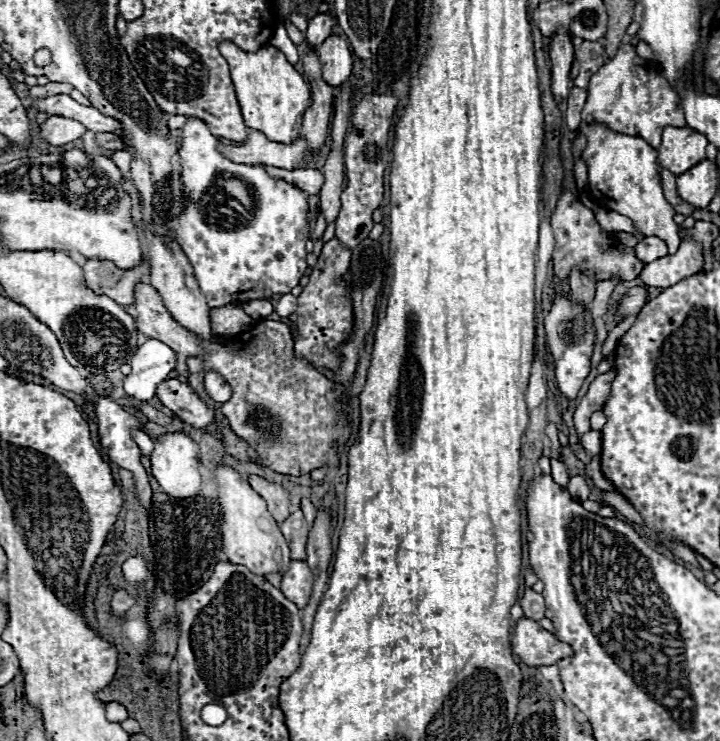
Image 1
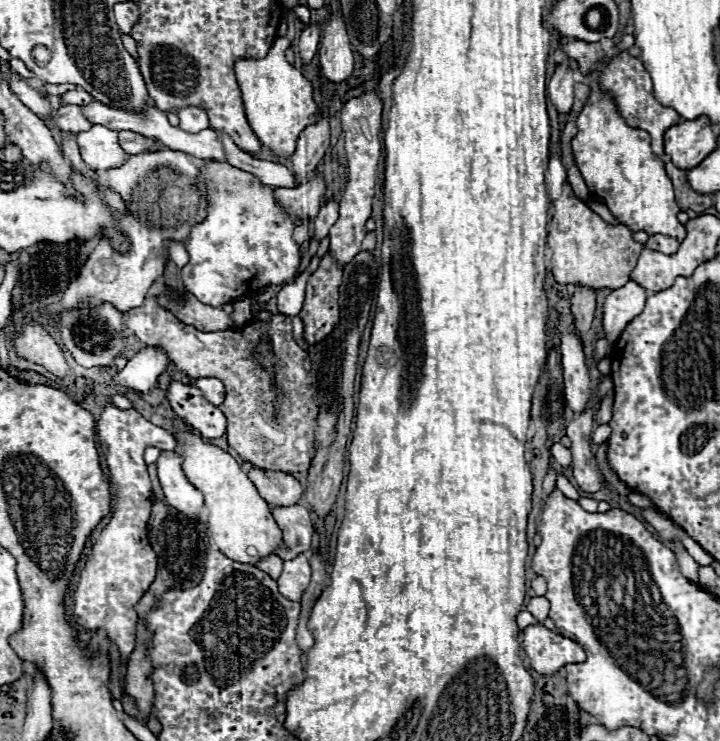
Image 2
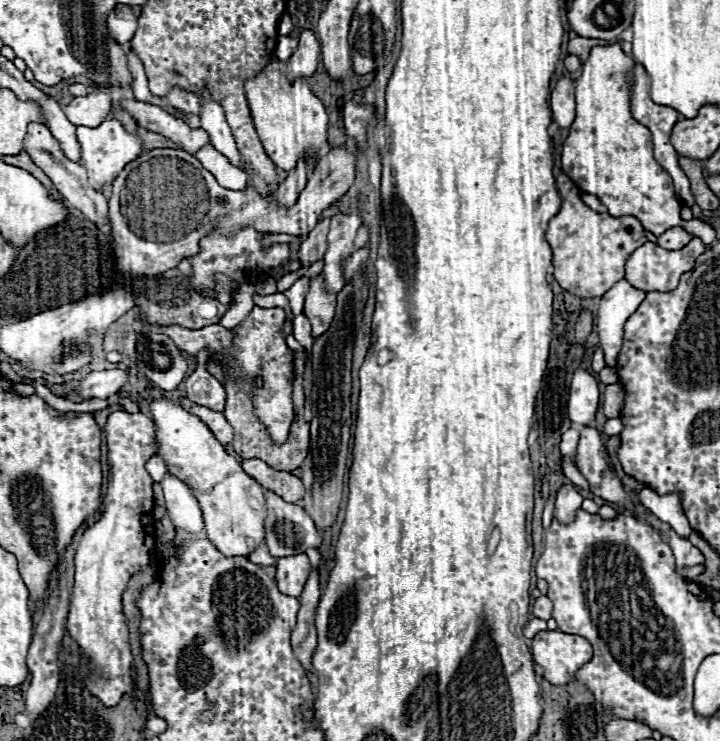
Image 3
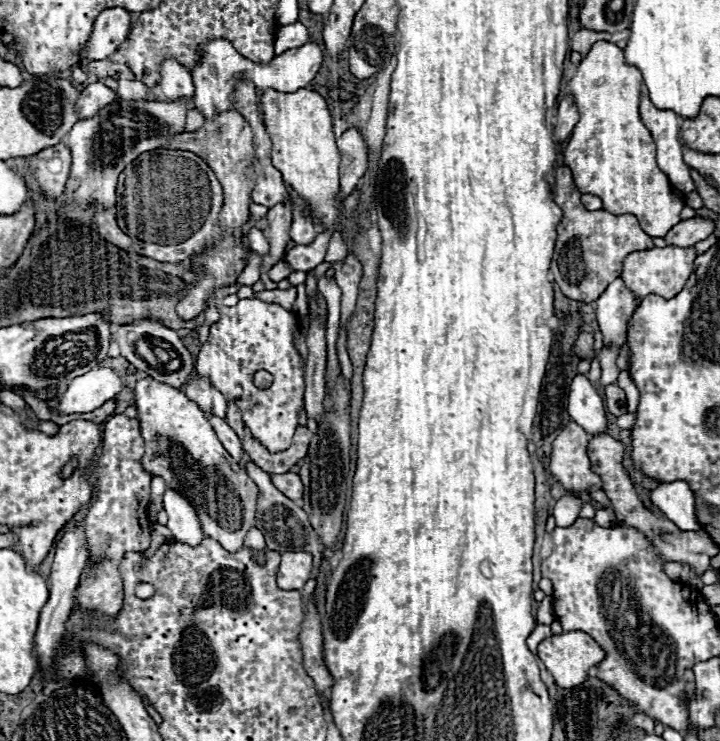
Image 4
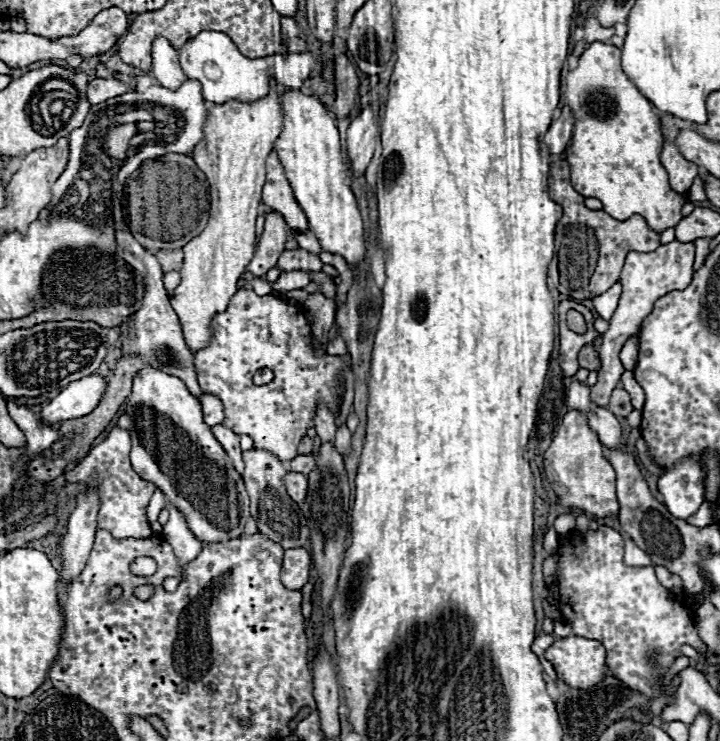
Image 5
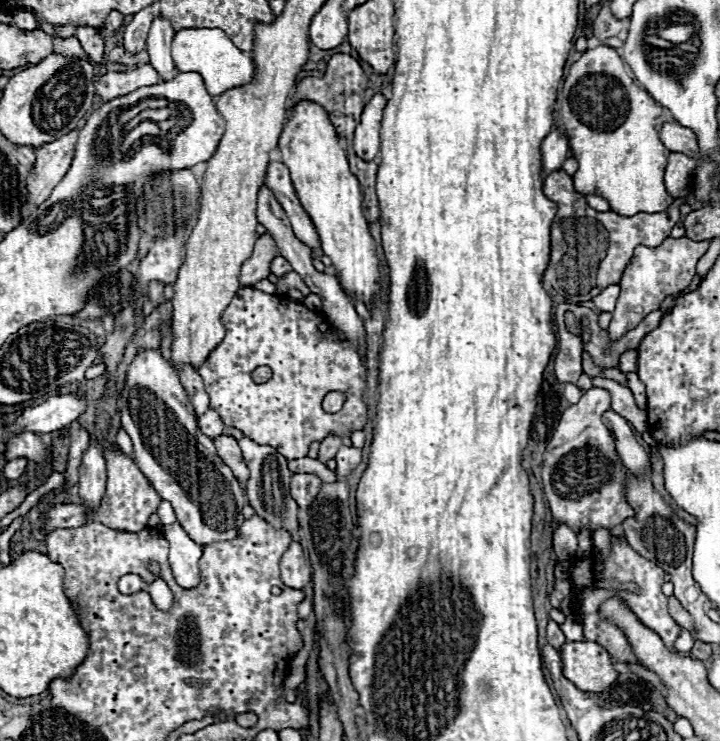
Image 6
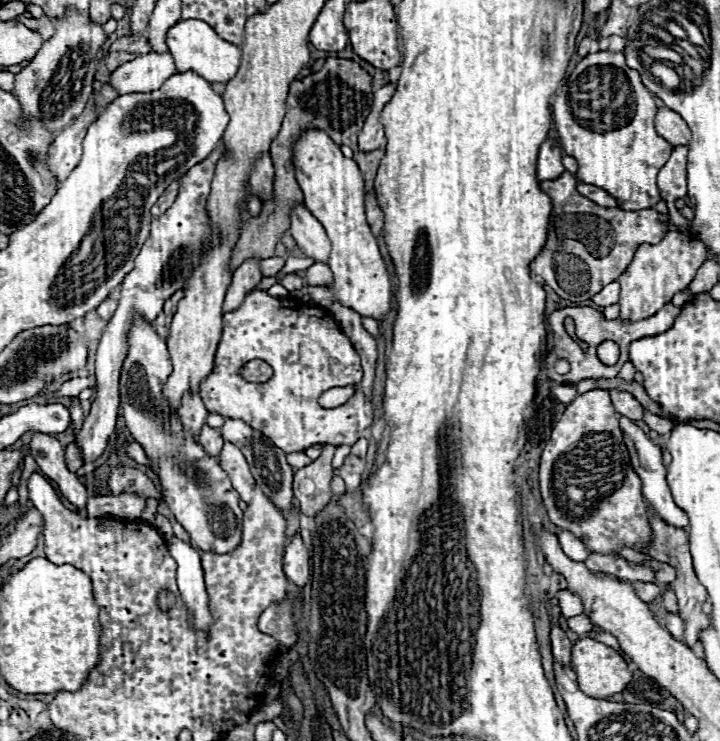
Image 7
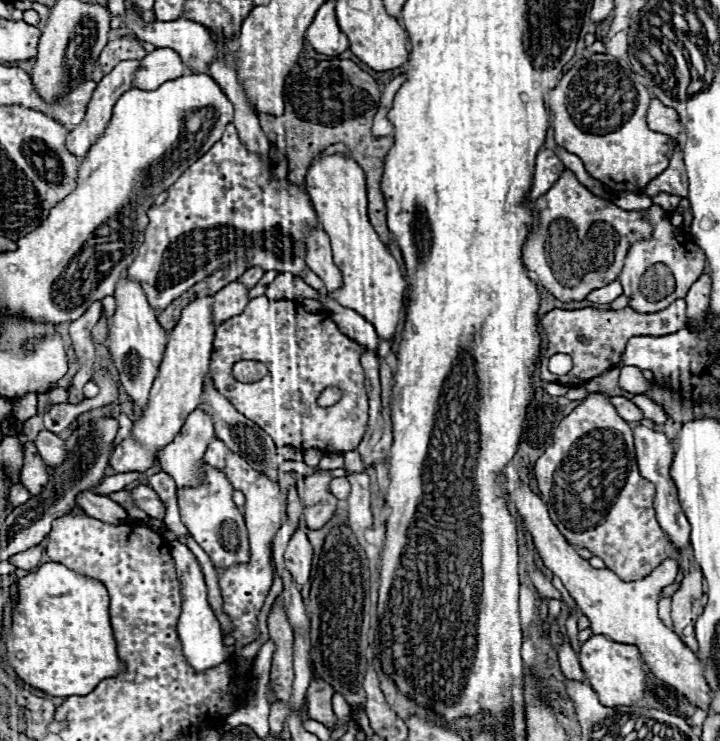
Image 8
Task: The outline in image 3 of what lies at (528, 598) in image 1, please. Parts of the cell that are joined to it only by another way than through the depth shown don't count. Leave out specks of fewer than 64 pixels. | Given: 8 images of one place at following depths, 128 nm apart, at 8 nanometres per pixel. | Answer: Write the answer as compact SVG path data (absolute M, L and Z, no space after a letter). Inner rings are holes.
M540 596L540 598L534 602L532 616L538 616L540 620L548 620L548 618L552 616L552 602L548 600L548 596Z

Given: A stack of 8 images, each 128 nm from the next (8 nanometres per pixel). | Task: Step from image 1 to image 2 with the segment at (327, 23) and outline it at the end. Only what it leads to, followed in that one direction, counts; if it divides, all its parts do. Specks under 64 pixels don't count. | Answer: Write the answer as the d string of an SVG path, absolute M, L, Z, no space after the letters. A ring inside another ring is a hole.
M312 24L306 30L302 30L302 36L298 40L298 54L304 64L312 62L316 50L318 50L318 42L320 42L320 26L318 24Z

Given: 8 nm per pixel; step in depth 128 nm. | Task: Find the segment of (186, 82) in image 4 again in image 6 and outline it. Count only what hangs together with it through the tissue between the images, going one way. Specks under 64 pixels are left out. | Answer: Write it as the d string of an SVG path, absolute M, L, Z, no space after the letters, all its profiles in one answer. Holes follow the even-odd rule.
M156 18L150 26L146 50L150 54L150 64L158 70L158 74L164 80L172 80L178 70L174 66L174 60L170 56L170 44L174 38L174 28L168 18Z

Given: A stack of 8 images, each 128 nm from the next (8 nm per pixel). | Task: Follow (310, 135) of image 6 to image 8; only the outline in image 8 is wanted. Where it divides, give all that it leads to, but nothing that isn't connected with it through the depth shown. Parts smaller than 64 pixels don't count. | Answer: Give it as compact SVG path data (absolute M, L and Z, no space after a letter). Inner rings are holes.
M340 152L324 156L322 160L316 156L306 174L306 188L318 220L332 240L334 262L344 276L344 286L328 296L338 300L342 306L356 310L374 324L382 340L392 342L404 309L408 282L404 280L394 256L388 252L386 244L378 238L376 230L368 222L366 180L362 168Z

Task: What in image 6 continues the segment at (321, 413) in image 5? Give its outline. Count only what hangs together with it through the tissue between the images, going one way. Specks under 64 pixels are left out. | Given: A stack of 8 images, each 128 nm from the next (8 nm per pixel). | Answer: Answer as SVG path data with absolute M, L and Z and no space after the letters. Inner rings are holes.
M328 436L320 442L320 454L318 454L318 460L322 460L322 464L326 464L328 460L332 460L338 452L338 448L342 446L342 440L338 436Z

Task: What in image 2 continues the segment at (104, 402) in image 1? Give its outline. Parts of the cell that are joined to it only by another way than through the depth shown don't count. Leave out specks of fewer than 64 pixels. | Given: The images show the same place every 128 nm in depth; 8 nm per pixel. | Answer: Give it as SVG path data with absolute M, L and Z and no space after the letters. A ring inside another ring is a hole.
M106 404L96 422L96 429L100 448L106 454L116 504L110 522L92 542L90 552L86 554L78 586L72 594L72 622L84 632L104 630L118 648L120 658L128 660L136 646L138 614L134 604L142 598L156 576L156 554L150 546L146 528L152 508L152 490L144 464L144 450L148 446L176 448L176 440L168 430L154 426L136 410L120 410L112 404Z

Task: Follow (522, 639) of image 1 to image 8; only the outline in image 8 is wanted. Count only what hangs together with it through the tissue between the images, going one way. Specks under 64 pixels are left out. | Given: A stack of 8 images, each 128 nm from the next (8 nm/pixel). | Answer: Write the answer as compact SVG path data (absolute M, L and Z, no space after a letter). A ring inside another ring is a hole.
M594 634L586 640L580 648L580 664L590 680L590 686L598 694L604 706L636 706L646 692L646 674L644 674L644 660L636 646L614 642L602 634Z

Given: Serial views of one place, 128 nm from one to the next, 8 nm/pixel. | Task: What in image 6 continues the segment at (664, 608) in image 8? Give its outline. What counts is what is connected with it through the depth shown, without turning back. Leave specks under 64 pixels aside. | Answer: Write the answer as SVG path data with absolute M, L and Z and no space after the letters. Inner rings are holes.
M682 630L680 636L678 636L676 642L674 642L674 648L676 648L678 652L690 652L692 646L694 646L694 640L692 640L690 632L688 632L688 630Z

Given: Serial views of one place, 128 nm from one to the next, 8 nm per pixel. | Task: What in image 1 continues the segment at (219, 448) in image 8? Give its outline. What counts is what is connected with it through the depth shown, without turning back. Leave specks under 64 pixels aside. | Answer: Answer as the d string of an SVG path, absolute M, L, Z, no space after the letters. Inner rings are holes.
M208 372L208 374L204 376L204 390L206 390L206 394L208 394L214 402L218 402L218 404L226 402L226 400L230 398L230 394L232 394L230 386L226 384L226 380L224 380L220 374L216 374L216 372Z

